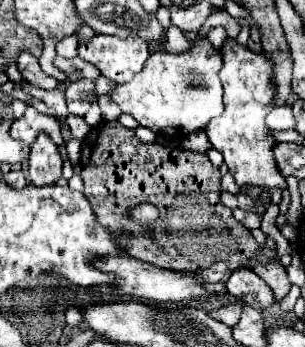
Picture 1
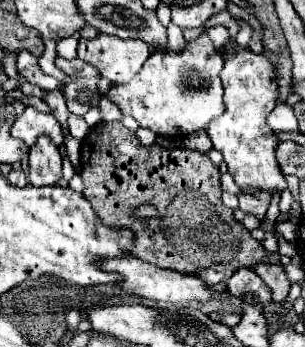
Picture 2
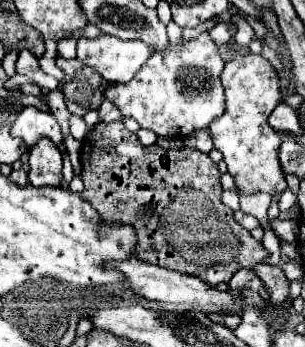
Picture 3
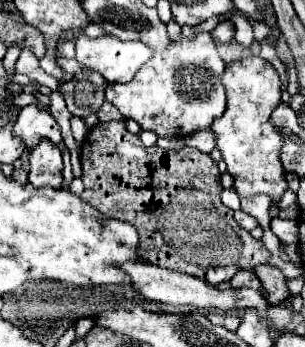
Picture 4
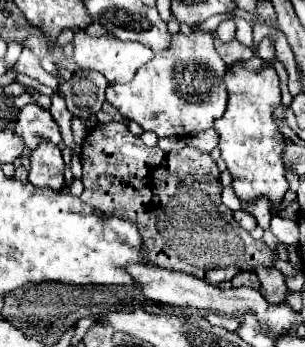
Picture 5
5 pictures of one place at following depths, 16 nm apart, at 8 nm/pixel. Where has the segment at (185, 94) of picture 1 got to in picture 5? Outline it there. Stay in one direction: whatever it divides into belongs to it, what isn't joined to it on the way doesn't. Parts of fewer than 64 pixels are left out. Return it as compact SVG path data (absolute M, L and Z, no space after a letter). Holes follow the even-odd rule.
M192 32L190 36L178 34L172 38L166 52L154 56L136 72L132 82L110 84L106 88L106 100L118 108L120 114L138 122L146 132L154 132L158 138L184 138L212 128L212 124L224 114L228 92L222 78L226 70L228 66L216 52L210 32ZM184 84L188 86L188 92L180 94Z

